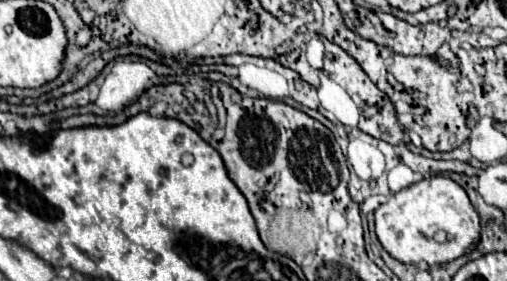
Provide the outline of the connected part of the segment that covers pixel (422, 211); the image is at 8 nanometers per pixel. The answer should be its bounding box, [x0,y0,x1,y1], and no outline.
[375,176,479,264]

